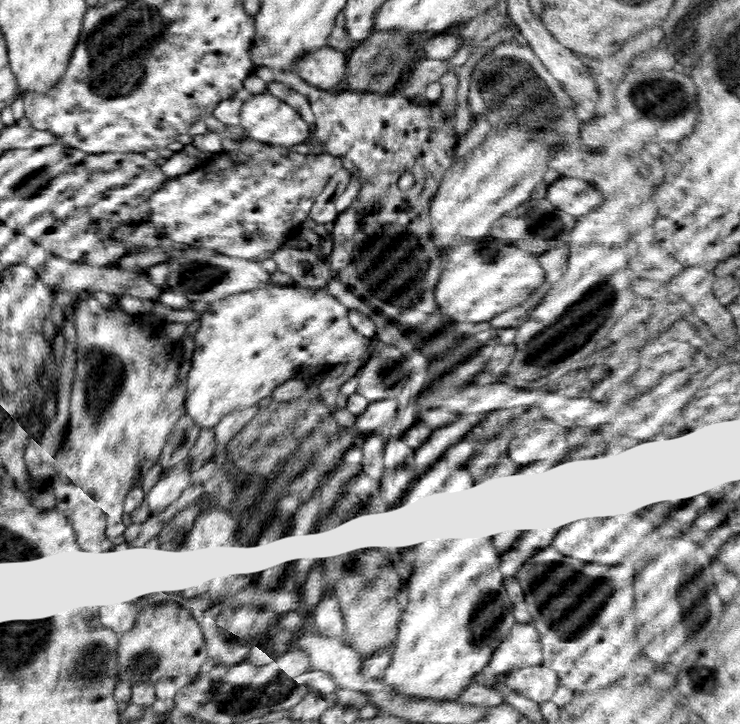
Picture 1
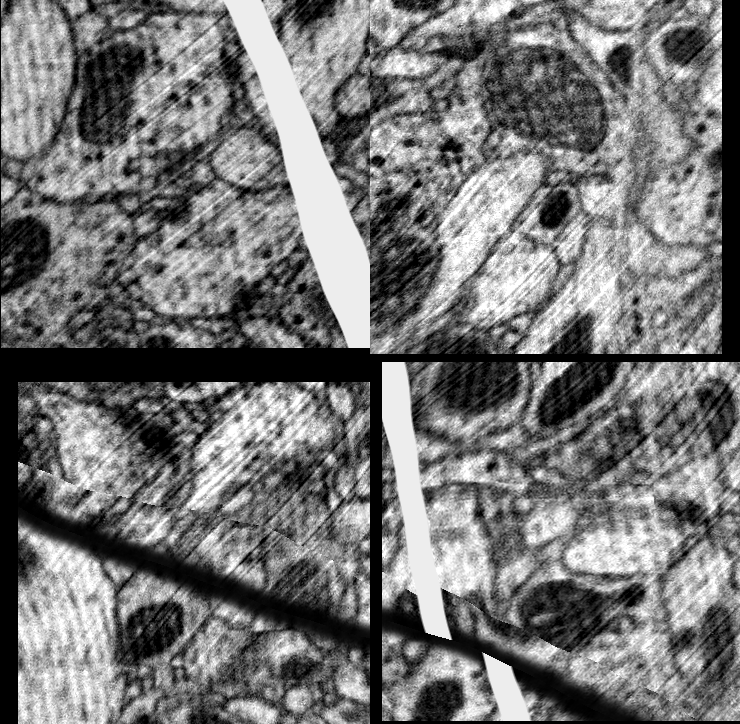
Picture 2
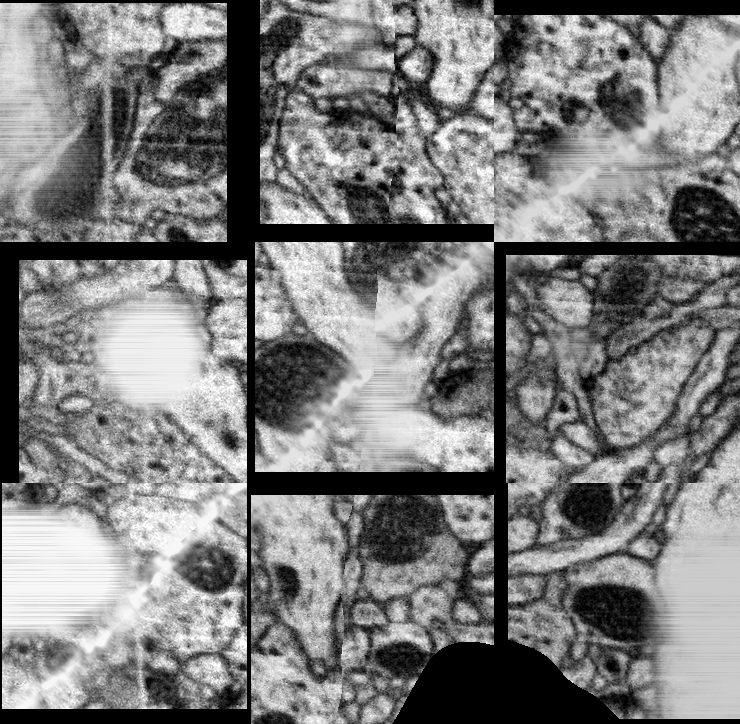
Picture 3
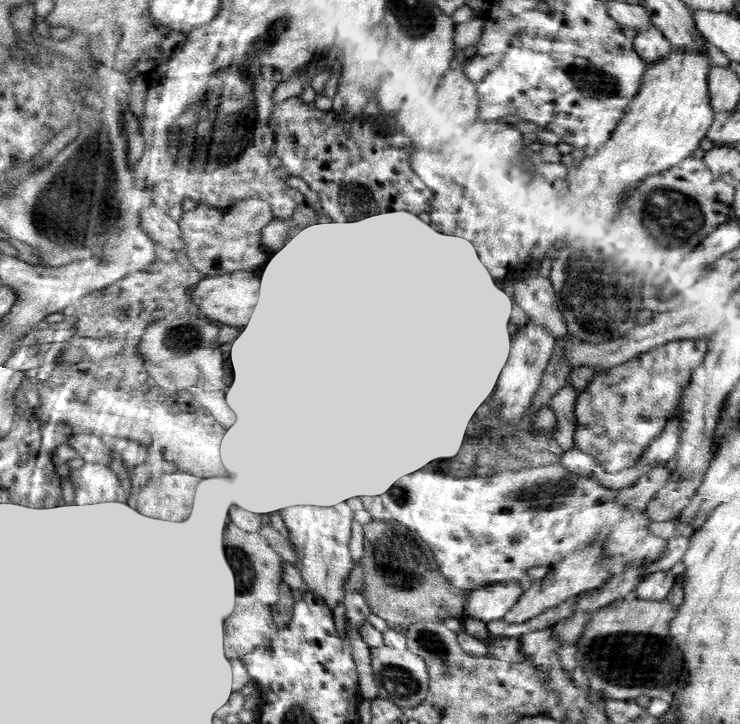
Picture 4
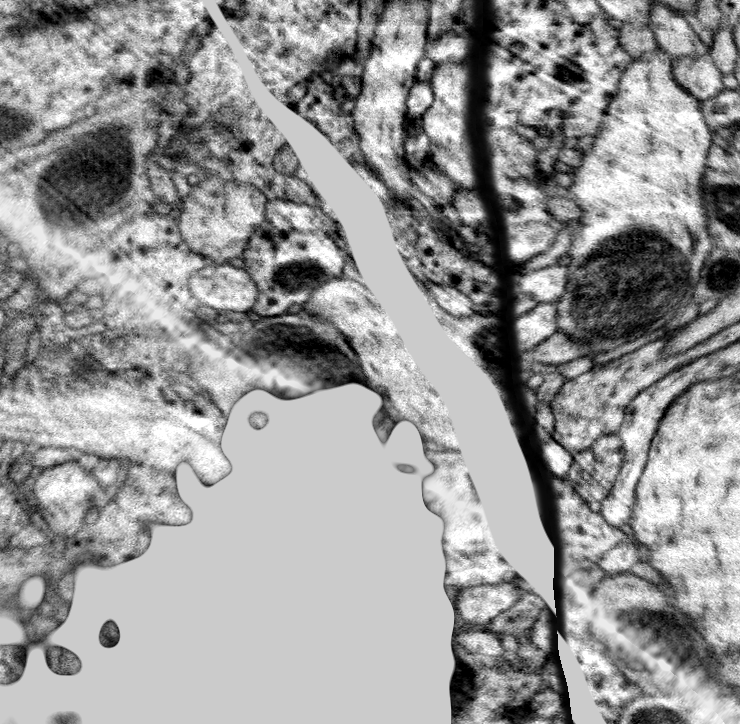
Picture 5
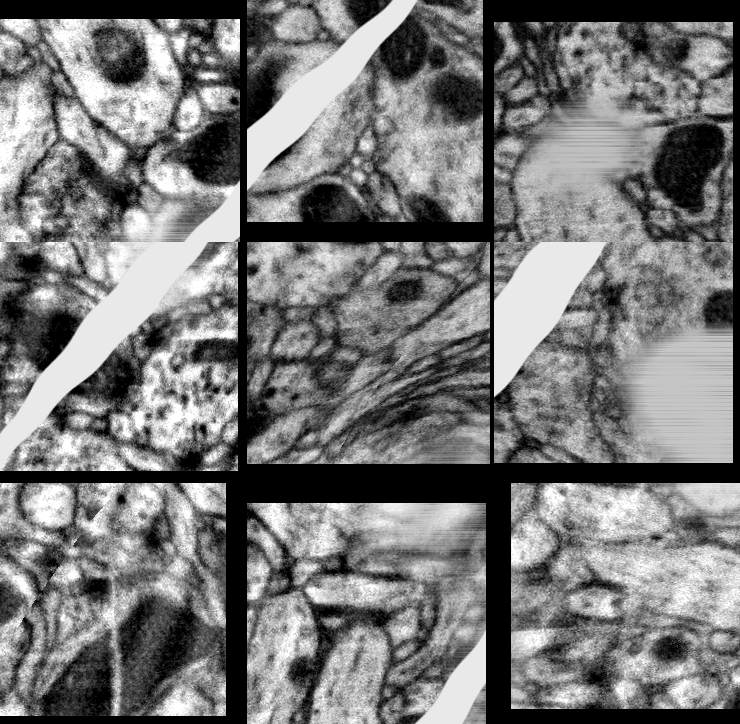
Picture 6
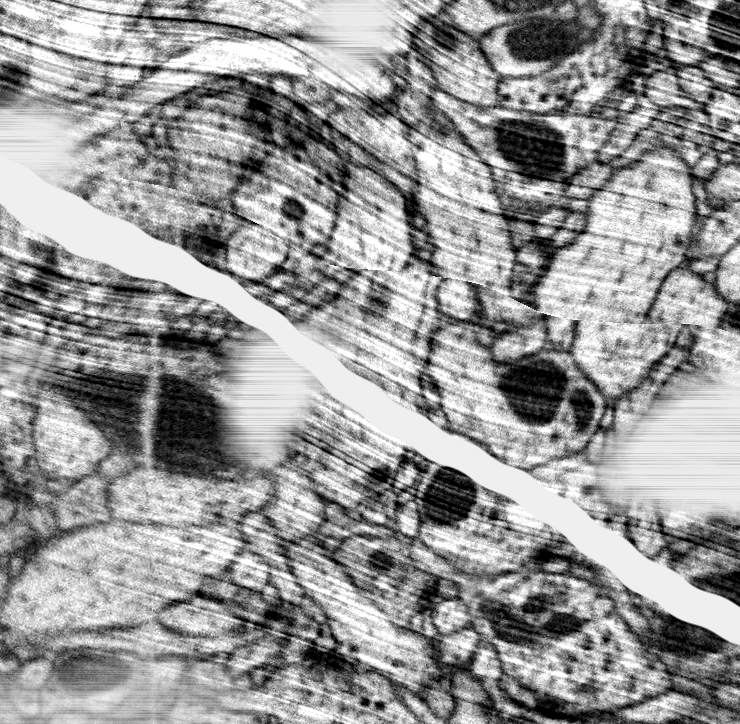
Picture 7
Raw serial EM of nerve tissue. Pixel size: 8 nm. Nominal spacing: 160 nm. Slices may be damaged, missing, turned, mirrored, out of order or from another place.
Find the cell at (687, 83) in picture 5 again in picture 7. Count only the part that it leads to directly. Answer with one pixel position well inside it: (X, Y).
(663, 89)

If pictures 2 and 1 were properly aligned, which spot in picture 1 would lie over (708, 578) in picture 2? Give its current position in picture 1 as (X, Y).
(678, 570)

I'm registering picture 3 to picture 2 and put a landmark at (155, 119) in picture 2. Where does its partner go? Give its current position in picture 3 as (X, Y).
(573, 101)

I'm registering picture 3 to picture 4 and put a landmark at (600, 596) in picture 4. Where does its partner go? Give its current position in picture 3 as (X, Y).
(598, 549)

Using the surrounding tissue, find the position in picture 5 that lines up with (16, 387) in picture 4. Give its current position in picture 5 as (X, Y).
(7, 384)

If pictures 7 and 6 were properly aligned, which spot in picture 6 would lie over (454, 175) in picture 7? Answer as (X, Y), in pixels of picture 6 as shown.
(269, 672)

